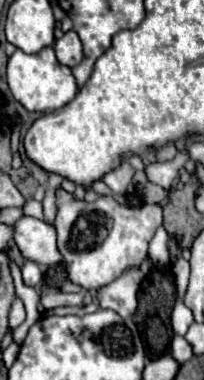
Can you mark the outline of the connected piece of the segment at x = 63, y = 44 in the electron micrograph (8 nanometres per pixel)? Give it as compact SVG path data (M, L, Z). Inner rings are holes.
M68 31L60 39L56 39L54 51L56 51L58 61L68 65L68 67L78 65L82 61L82 57L84 57L82 43L80 43L80 37L76 35L76 31Z

